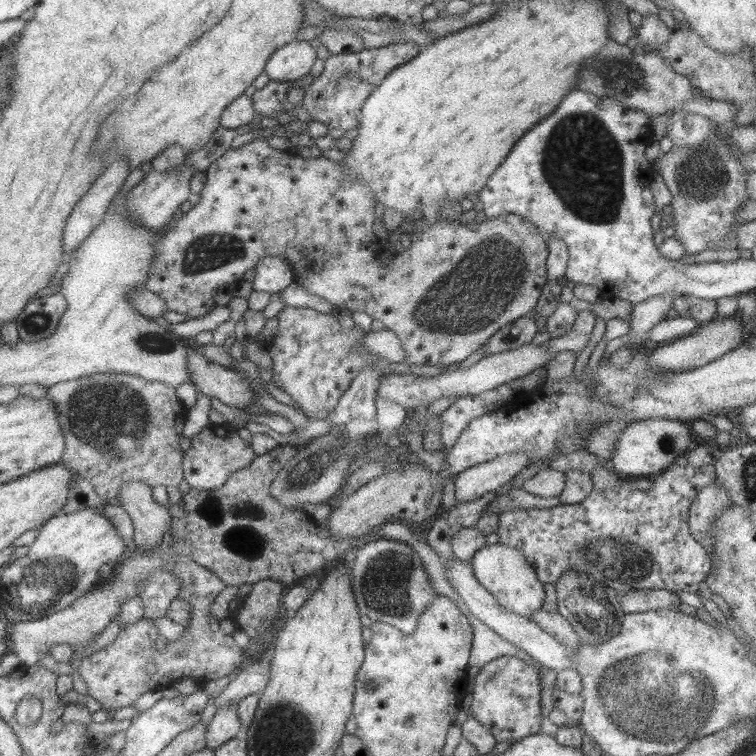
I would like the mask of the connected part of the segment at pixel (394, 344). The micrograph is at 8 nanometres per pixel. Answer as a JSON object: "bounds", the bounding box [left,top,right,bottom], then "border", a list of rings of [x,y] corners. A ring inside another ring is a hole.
{"bounds":[365,329,405,362],"border":[[[388,329],[368,331],[365,335],[365,349],[382,357],[385,362],[405,362],[405,350],[395,332]]]}

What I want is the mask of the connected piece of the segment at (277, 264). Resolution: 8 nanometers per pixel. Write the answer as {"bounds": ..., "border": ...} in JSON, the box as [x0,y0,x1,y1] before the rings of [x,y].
{"bounds":[253,256,294,293],"border":[[[266,256],[255,266],[253,289],[260,292],[280,293],[294,280],[290,263],[277,256]]]}

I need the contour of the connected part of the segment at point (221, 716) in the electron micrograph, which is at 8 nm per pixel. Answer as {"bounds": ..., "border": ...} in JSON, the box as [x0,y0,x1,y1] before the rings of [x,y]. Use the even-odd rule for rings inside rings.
{"bounds":[206,704,242,750],"border":[[[229,704],[228,708],[217,710],[212,722],[206,728],[207,748],[216,750],[223,742],[240,733],[242,724],[238,720],[237,706]]]}

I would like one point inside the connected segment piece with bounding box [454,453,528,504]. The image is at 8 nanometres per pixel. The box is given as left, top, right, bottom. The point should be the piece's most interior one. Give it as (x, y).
(474, 482)

